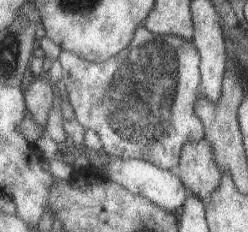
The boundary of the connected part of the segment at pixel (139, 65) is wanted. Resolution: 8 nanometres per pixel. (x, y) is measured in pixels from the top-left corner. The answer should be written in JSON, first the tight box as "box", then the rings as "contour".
{"box":[60,23,207,171],"contour":[[[145,23],[131,47],[114,60],[96,63],[68,50],[63,50],[60,60],[66,70],[63,81],[77,120],[86,130],[92,129],[99,134],[104,143],[103,151],[110,156],[148,160],[160,168],[179,171],[183,164],[184,148],[190,143],[200,144],[207,139],[207,125],[197,112],[200,96],[204,92],[203,56],[193,40],[153,32]]]}

